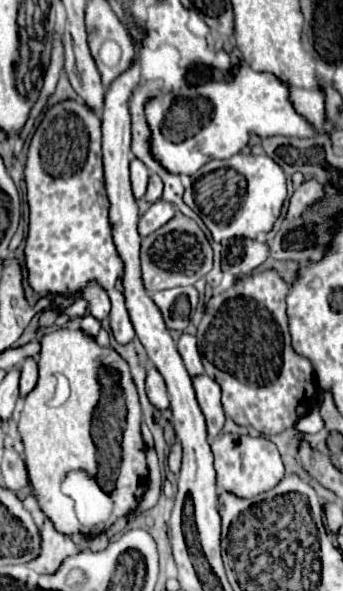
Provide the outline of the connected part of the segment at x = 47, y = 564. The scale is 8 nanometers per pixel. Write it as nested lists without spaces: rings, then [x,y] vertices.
[[[45,520],[41,528],[41,538],[43,538],[41,554],[33,562],[29,562],[29,568],[35,570],[37,574],[55,574],[65,558],[81,552],[81,548],[77,548],[69,536],[59,534],[49,520]]]

